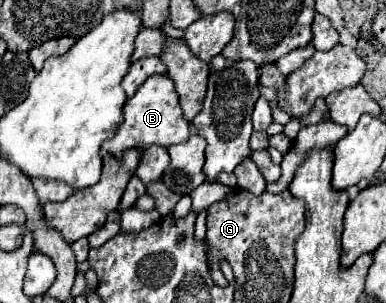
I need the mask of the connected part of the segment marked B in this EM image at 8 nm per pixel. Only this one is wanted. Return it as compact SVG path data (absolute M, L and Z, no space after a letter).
M152 75L146 79L142 87L138 87L136 95L126 101L124 105L124 121L116 129L114 139L106 141L102 145L102 151L116 155L116 159L122 157L126 149L132 147L148 147L148 145L162 145L170 147L174 143L182 143L190 137L190 125L186 123L180 103L178 103L178 93L174 89L174 83L168 75Z

